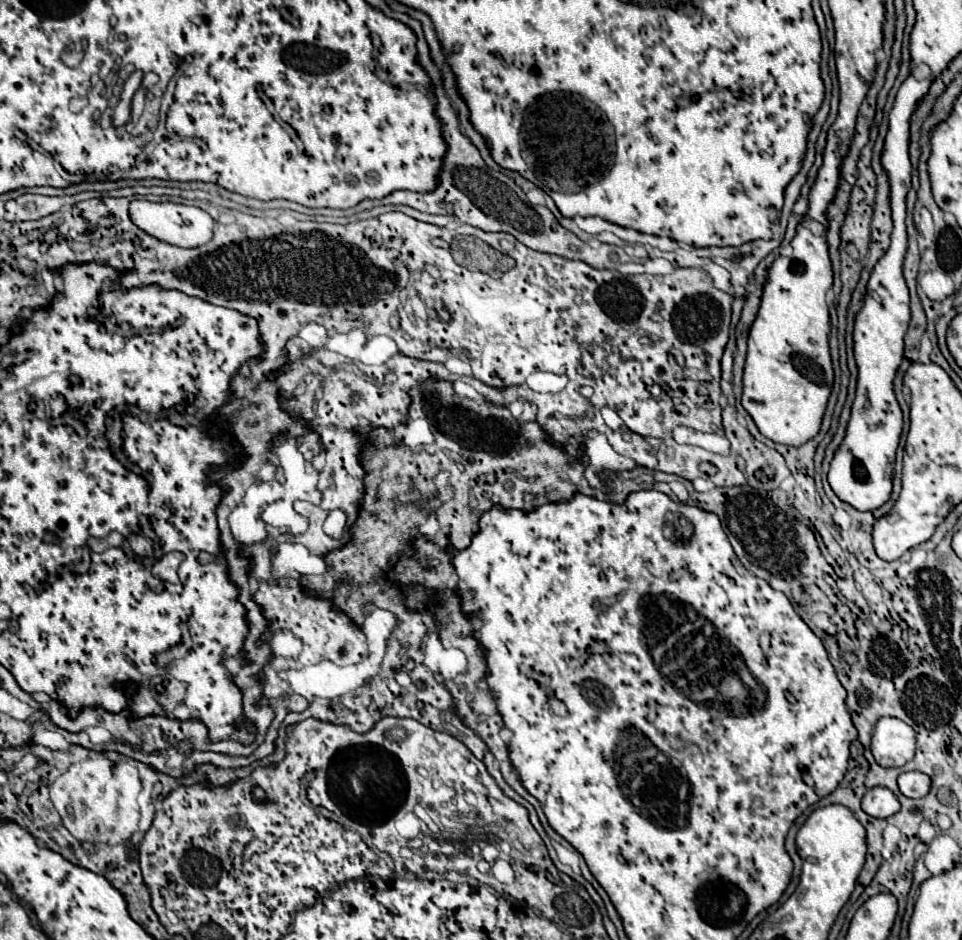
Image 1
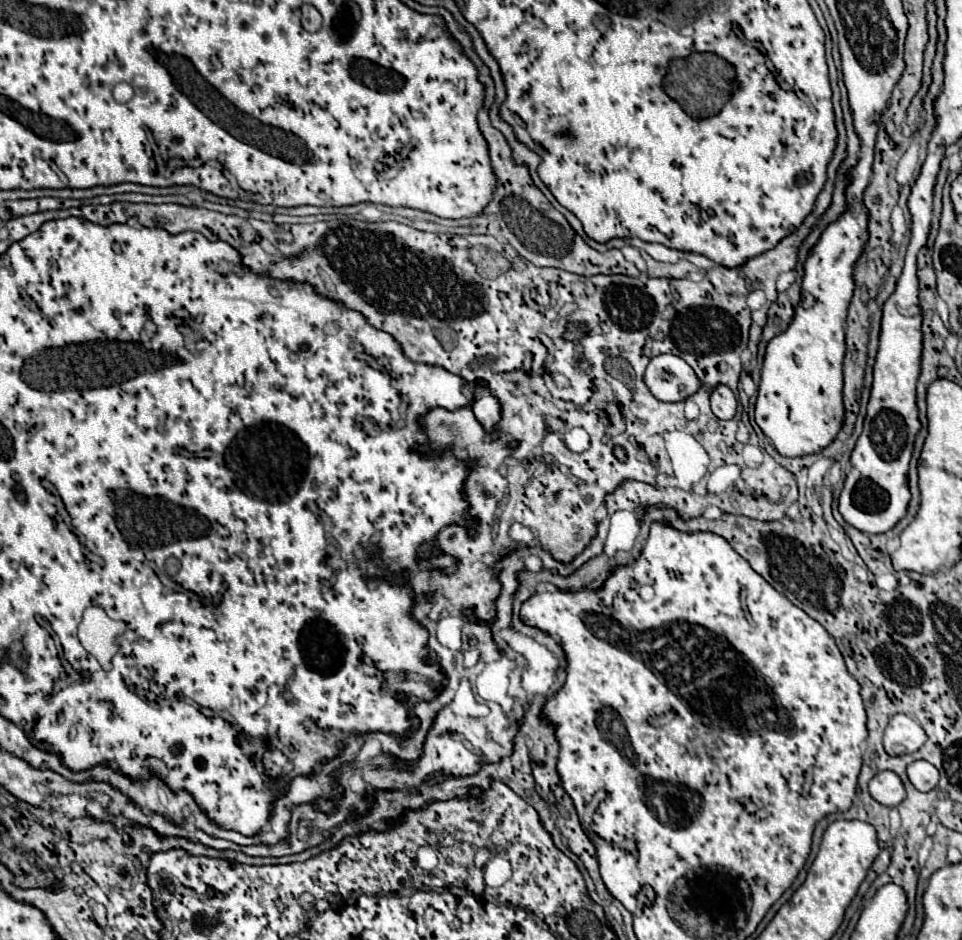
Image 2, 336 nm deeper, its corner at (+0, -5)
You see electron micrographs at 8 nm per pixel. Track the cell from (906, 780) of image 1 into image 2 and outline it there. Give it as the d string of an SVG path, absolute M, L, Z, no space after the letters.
M916 760L908 766L908 778L916 790L930 792L938 784L938 770L926 760Z

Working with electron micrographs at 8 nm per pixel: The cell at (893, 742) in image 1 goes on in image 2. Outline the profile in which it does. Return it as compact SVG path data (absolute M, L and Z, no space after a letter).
M894 714L884 732L884 750L890 756L902 756L916 752L926 742L922 726L906 714Z

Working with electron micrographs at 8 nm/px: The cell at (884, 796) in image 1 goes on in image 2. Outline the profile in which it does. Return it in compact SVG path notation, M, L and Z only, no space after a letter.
M884 770L870 780L870 794L884 806L898 806L906 798L906 788L896 772Z

